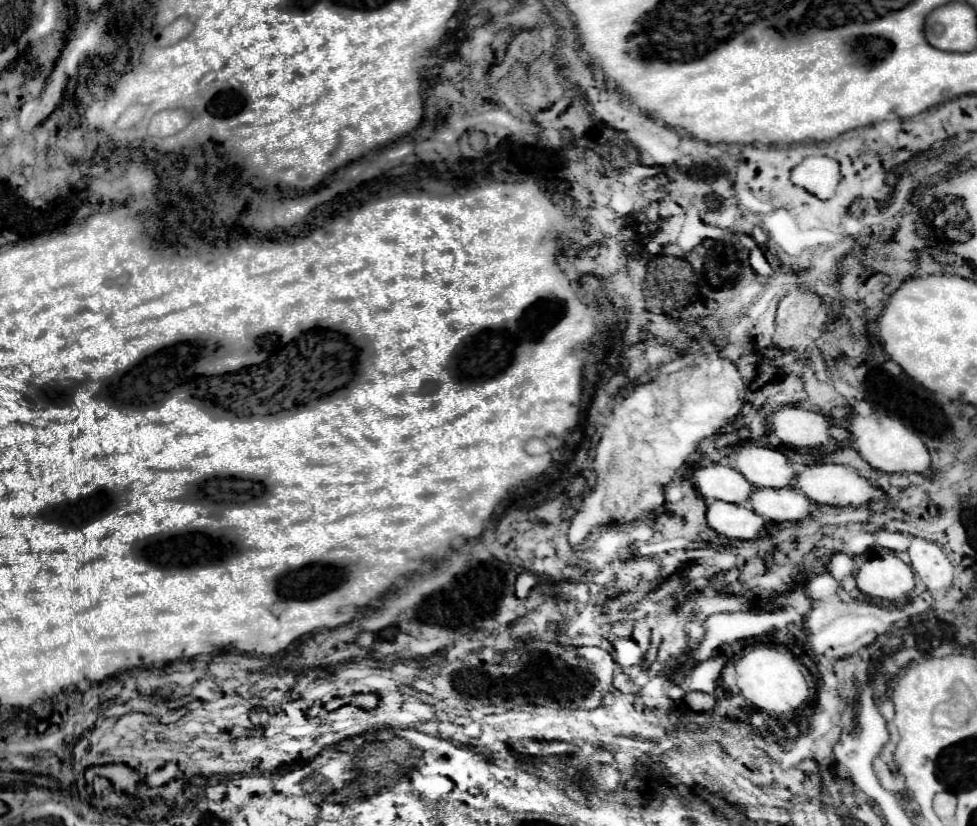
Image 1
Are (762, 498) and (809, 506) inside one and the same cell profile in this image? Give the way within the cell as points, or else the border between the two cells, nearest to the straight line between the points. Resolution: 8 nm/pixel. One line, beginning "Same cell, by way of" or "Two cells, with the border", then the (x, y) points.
Same cell, by way of (785, 501)

